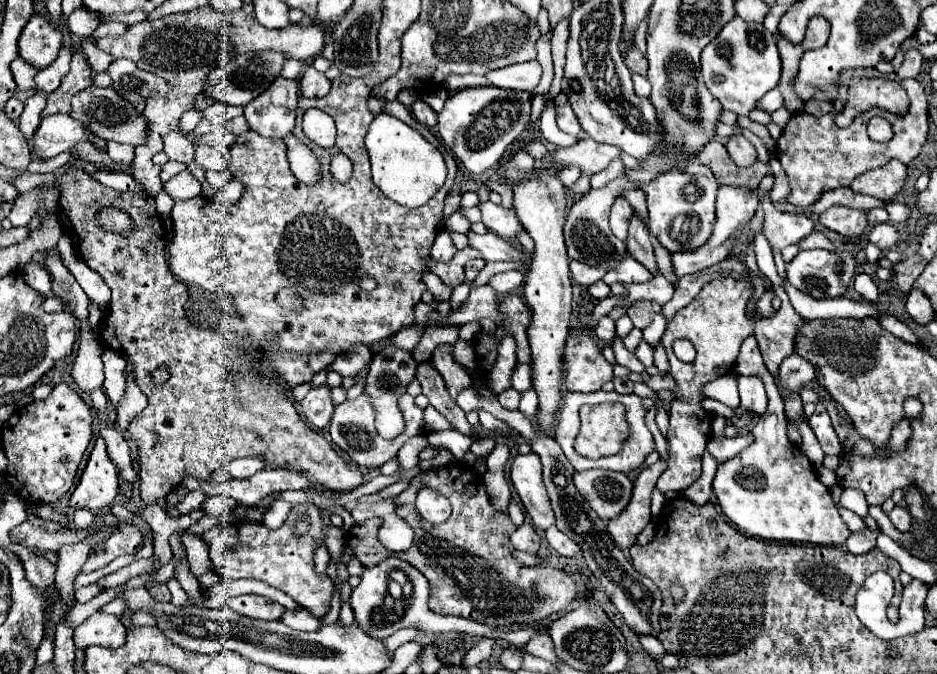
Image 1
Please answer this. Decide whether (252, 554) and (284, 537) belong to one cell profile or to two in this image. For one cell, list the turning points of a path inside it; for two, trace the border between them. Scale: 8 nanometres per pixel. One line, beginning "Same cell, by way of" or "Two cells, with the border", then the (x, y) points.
Same cell, by way of (269, 549)

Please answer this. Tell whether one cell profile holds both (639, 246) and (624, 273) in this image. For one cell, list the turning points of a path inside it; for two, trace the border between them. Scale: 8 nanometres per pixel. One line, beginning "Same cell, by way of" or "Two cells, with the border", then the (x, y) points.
Two cells, with the border (629, 256), (634, 257), (634, 259), (636, 259), (636, 261), (639, 261), (642, 265), (644, 265), (646, 269), (651, 270), (651, 272), (657, 273)

